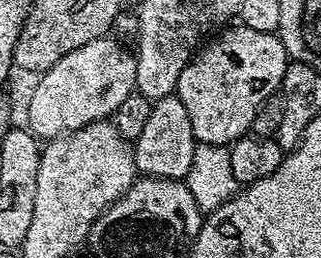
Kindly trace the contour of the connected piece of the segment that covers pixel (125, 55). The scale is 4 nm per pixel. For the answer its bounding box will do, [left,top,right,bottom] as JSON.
[27,36,136,139]

